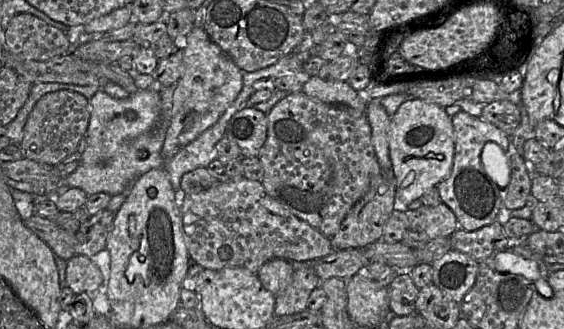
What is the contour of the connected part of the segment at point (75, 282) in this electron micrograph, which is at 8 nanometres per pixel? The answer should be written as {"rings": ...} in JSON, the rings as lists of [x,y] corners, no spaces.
{"rings":[[[75,255],[67,263],[66,286],[75,295],[88,293],[94,295],[103,283],[103,276],[99,268],[90,258]]]}

